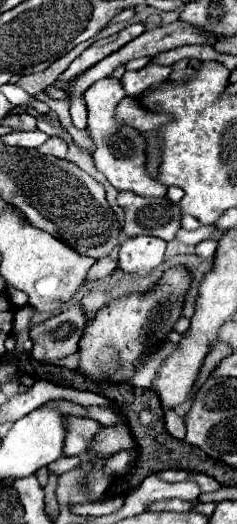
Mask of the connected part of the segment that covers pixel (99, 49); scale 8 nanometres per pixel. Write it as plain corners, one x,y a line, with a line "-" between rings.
141,22
137,24
129,24
127,28
123,28
121,32
109,36
109,38
103,38
103,40
97,40
95,44
91,44
77,60
71,62
71,66
59,76
57,84
63,84
63,80
71,80
71,76
79,76
79,72
85,72
87,68
95,66
99,60
103,60
105,56
117,52
119,48
123,48
127,42
131,42
133,38
137,38
139,34
145,32
145,26

